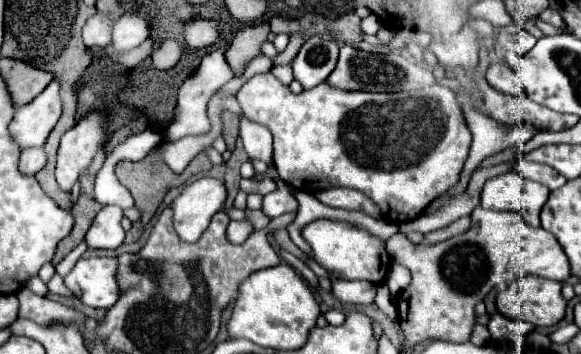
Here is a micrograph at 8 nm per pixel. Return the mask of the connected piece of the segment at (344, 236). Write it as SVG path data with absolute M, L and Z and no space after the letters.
M314 220L302 228L302 236L312 248L314 262L318 262L332 274L338 274L344 280L368 280L372 284L380 284L392 262L390 254L386 254L384 240L344 220Z

